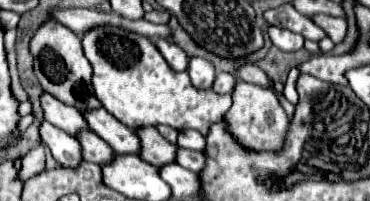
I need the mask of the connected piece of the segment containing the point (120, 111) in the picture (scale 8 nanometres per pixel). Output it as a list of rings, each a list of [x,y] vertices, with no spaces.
[[[104,26],[90,30],[82,46],[94,68],[92,84],[96,98],[112,116],[132,130],[166,124],[174,130],[192,128],[206,136],[210,126],[220,122],[230,108],[230,94],[216,94],[212,88],[200,90],[192,86],[188,74],[174,72],[158,48],[144,36]]]

